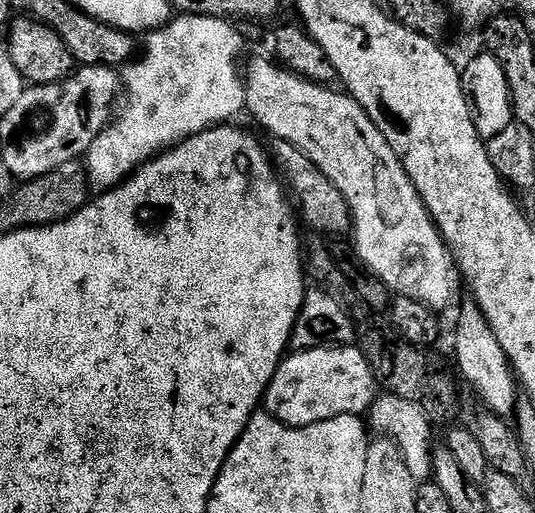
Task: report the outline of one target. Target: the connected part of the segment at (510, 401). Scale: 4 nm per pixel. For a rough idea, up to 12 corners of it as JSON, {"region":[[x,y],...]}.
{"region":[[475,303],[456,325],[456,365],[483,408],[515,414],[518,378]]}

